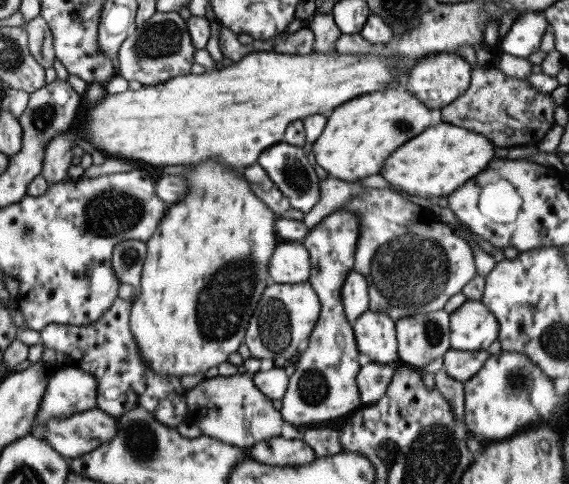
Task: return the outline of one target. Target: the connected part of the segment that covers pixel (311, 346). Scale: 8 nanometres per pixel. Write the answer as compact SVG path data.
M346 209L325 216L301 240L309 254L311 270L308 281L318 298L320 312L308 335L307 347L295 358L295 369L287 379L279 409L284 422L299 428L342 418L362 406L355 383L362 359L357 351L351 323L344 317L340 298L344 278L353 271L356 240L358 215Z

